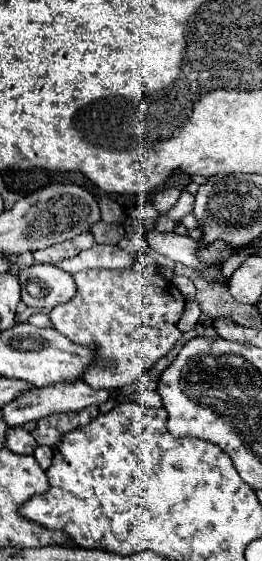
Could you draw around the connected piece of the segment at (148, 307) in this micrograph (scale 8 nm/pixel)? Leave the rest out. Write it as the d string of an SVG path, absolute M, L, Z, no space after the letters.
M137 256L133 270L103 270L103 268L81 270L73 274L73 280L77 286L75 296L67 304L55 306L47 316L53 328L63 336L71 338L71 342L97 348L97 356L91 362L91 368L83 372L83 382L87 382L91 388L111 390L133 384L159 358L163 358L181 338L183 332L177 328L177 322L185 310L185 300L181 292L157 272L157 266L151 258Z

